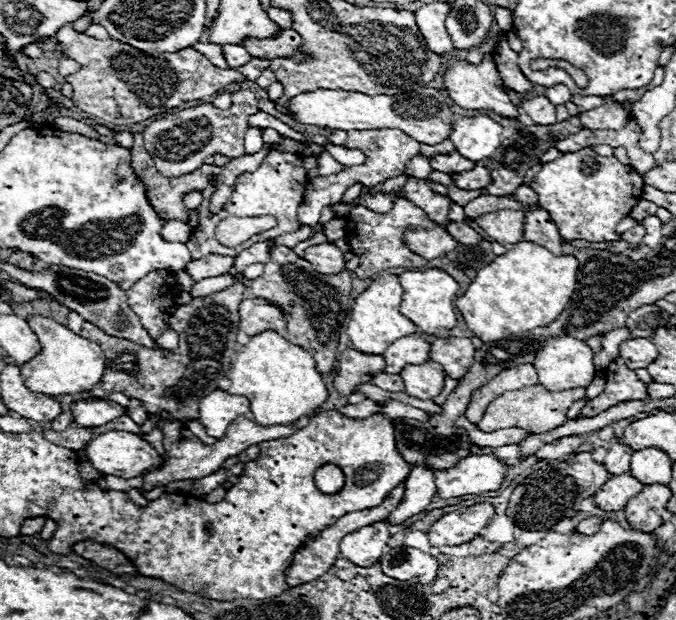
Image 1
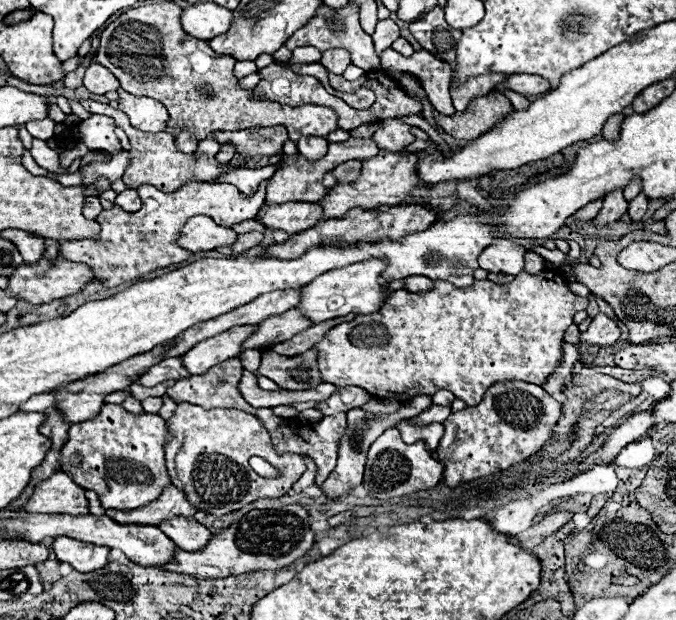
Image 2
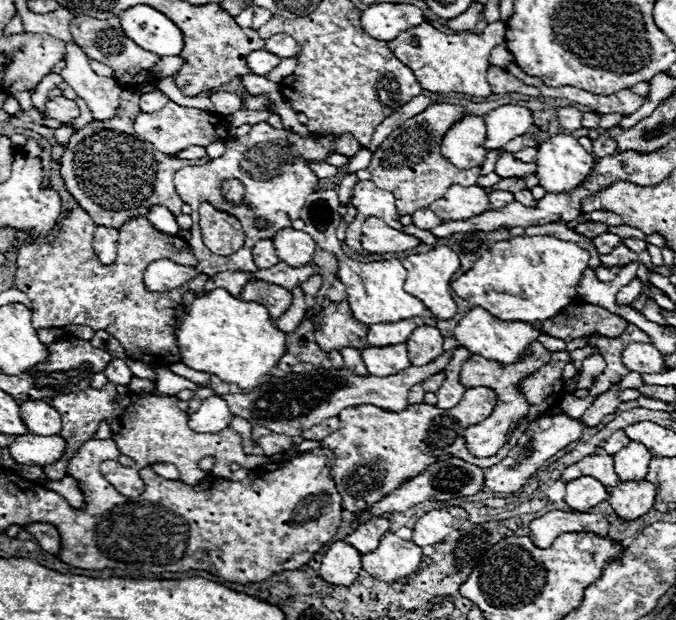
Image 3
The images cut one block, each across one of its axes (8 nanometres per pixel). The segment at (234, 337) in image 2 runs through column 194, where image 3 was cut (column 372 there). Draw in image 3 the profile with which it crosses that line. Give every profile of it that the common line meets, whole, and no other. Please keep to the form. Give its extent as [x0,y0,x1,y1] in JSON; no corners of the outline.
[360,344,410,376]

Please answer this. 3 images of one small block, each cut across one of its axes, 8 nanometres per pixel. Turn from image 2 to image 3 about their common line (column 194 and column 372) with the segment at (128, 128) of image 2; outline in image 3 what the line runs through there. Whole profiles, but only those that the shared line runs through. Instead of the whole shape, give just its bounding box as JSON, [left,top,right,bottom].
[368,104,480,216]

